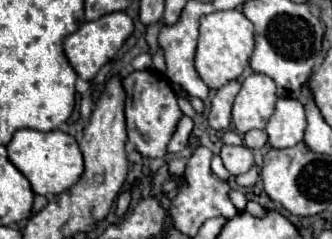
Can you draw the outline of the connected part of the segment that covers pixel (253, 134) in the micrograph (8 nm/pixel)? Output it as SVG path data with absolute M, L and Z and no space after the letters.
M250 130L250 132L244 134L244 144L246 144L248 148L252 148L252 150L254 150L254 148L264 148L266 140L268 140L268 136L266 136L264 130Z

